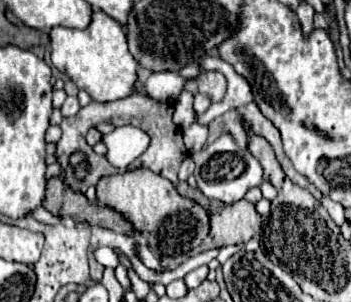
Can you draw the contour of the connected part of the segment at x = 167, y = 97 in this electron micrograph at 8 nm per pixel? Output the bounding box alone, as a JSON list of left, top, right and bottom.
[145,71,189,103]

